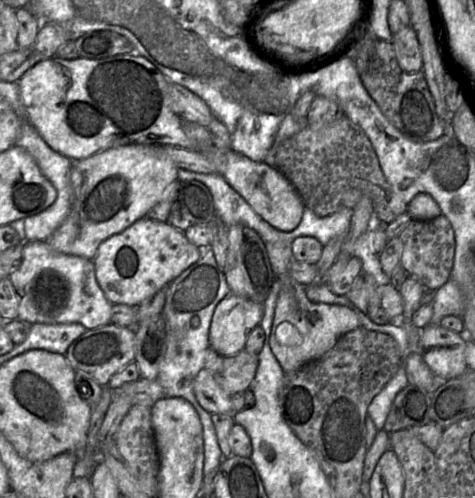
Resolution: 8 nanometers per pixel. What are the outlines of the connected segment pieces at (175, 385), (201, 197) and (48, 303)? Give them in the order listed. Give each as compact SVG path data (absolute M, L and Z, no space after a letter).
M201 248L199 260L166 286L165 304L161 312L167 325L167 348L156 379L164 388L166 397L180 397L189 401L199 415L204 441L204 476L217 473L224 456L217 441L211 414L198 403L193 383L196 375L205 366L214 310L230 293L226 276L218 266L212 248Z
M197 180L183 181L168 218L180 231L195 225L210 224L214 218L214 201L210 190Z
M46 240L25 241L21 261L8 278L20 297L18 320L28 324L79 323L88 330L111 323L113 305L96 280L91 259L59 253Z

